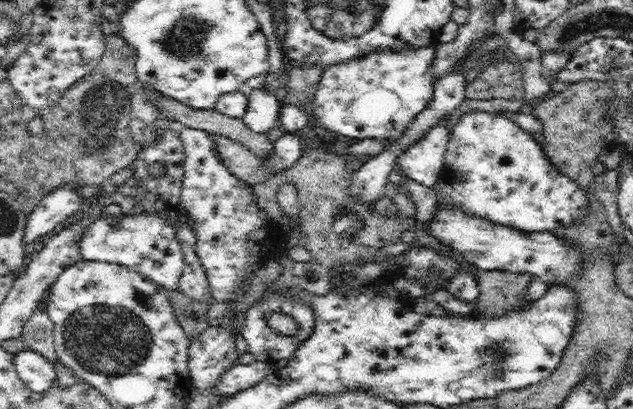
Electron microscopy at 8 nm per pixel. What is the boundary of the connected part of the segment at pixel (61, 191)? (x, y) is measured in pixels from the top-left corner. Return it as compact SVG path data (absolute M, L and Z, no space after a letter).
M68 186L55 188L47 194L27 214L23 244L33 243L80 210L82 198L77 188Z

